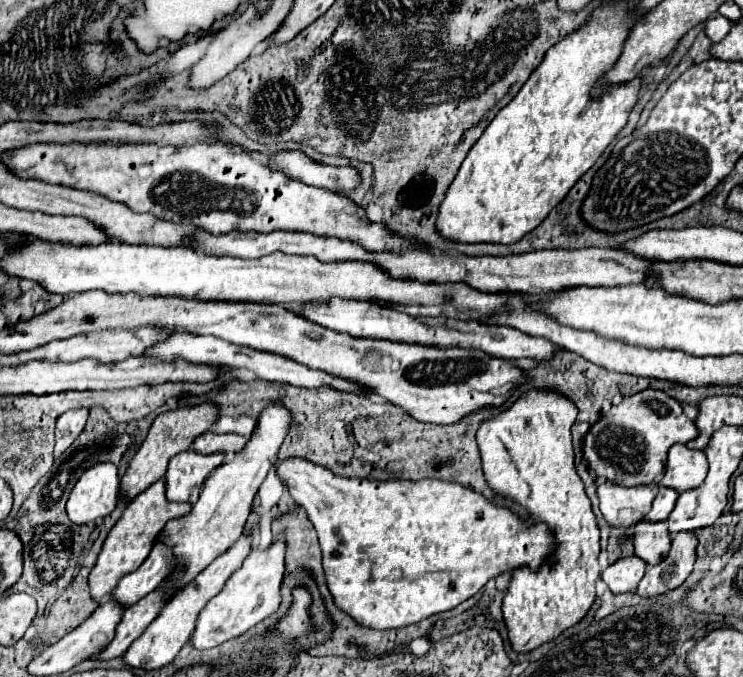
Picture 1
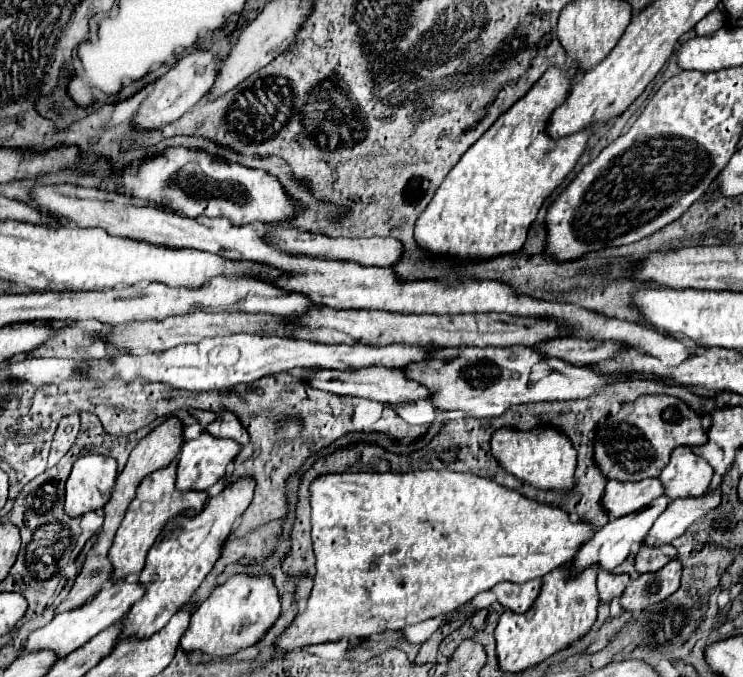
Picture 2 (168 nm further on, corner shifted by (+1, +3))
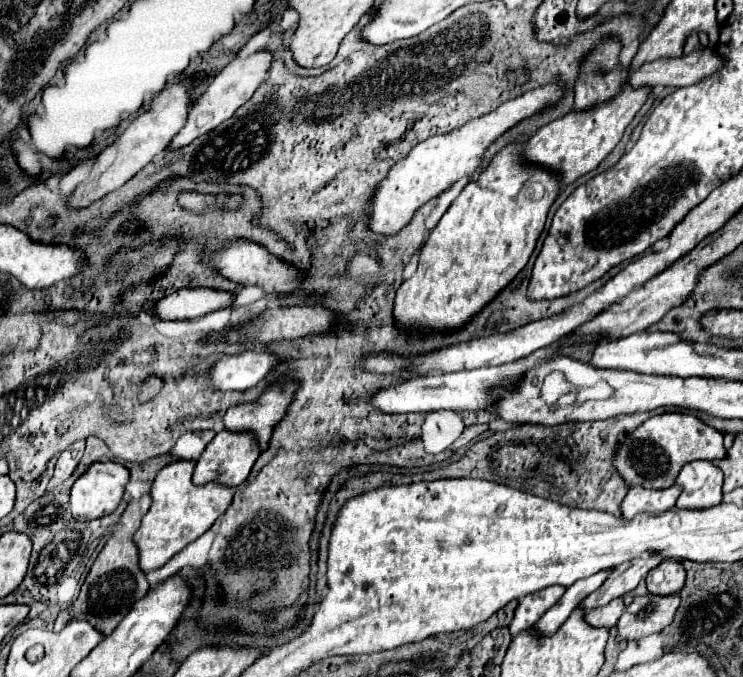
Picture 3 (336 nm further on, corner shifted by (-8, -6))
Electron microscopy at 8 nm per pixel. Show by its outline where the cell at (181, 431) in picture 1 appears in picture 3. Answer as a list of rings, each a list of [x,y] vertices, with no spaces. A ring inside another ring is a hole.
[[[144,494],[140,500],[130,500],[124,514],[120,516],[120,528],[110,536],[110,540],[104,544],[102,552],[98,554],[96,562],[92,564],[86,582],[80,588],[78,600],[74,600],[66,610],[62,610],[56,618],[54,624],[54,632],[62,630],[66,626],[66,622],[70,620],[90,620],[90,624],[94,624],[94,628],[102,628],[104,636],[108,636],[118,622],[122,620],[122,616],[126,616],[126,612],[132,608],[132,604],[136,600],[140,600],[146,592],[148,592],[148,582],[144,572],[138,568],[138,550],[134,548],[132,536],[140,526],[142,516],[148,512],[150,508],[150,494]]]

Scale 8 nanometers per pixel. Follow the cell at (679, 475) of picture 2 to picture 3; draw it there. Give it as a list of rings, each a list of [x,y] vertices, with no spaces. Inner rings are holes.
[[[698,460],[686,464],[676,484],[682,488],[676,508],[704,510],[722,500],[722,470],[712,462]]]

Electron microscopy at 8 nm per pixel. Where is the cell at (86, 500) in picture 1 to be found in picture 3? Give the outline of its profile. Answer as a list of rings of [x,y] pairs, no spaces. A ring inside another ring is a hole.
[[[94,462],[72,486],[70,508],[72,508],[74,520],[88,522],[88,520],[112,514],[118,508],[118,504],[122,502],[124,488],[126,488],[128,480],[130,480],[130,472],[128,472],[128,468],[124,464],[118,464],[118,462]]]

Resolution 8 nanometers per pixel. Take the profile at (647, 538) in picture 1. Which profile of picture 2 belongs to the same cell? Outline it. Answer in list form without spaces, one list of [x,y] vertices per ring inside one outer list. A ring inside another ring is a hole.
[[[661,545],[661,547],[641,547],[639,553],[635,555],[635,569],[637,573],[653,573],[659,571],[661,567],[665,567],[665,563],[669,563],[671,559],[677,557],[677,551],[673,545]]]

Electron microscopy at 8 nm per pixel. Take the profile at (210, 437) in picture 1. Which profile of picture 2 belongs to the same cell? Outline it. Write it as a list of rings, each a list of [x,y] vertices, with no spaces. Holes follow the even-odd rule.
[[[225,411],[221,417],[217,417],[211,425],[207,425],[205,429],[207,433],[211,433],[213,437],[221,437],[221,439],[235,439],[241,445],[249,443],[249,433],[247,429],[241,425],[241,421],[237,419],[235,413]]]

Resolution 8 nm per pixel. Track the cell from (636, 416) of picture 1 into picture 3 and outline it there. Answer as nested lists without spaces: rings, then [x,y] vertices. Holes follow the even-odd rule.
[[[664,412],[648,418],[634,432],[628,432],[618,444],[614,466],[628,486],[670,488],[676,482],[680,468],[692,460],[718,460],[726,456],[722,434],[692,414]]]

